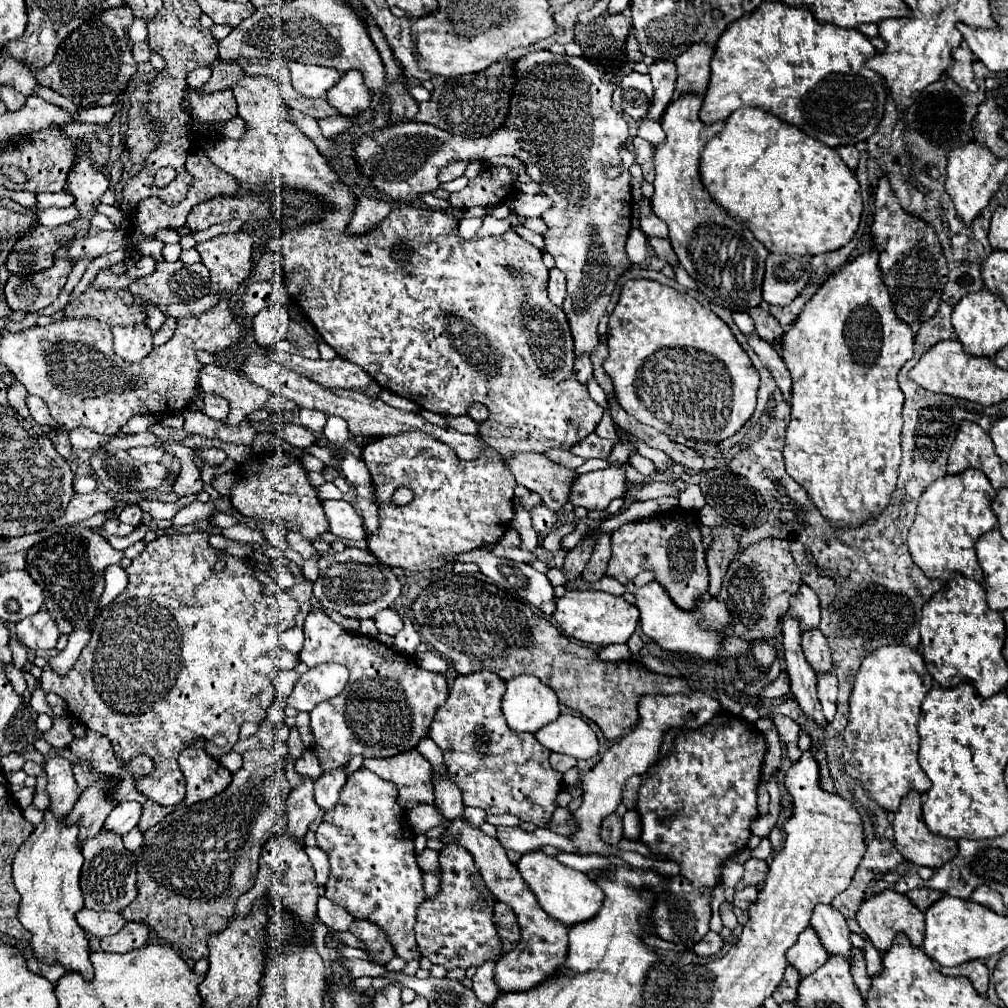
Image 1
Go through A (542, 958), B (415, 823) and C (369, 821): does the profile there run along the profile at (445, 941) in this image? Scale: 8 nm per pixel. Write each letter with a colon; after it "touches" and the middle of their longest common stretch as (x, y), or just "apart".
A: touches (479, 871)
B: apart
C: touches (415, 925)

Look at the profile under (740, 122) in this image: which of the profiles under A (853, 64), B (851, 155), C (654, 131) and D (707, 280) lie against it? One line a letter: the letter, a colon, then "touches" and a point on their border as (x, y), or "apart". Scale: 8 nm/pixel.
A: touches (785, 122)
B: touches (843, 161)
C: apart
D: touches (716, 201)

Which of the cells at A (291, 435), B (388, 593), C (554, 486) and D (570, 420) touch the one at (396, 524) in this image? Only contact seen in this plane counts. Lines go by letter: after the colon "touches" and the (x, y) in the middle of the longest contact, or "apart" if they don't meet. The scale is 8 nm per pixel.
A: apart
B: touches (379, 559)
C: touches (510, 470)
D: touches (492, 447)

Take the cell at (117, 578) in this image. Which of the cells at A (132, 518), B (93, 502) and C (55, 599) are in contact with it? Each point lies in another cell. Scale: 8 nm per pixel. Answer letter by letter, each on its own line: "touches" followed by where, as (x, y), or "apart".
A: apart
B: apart
C: touches (104, 583)

